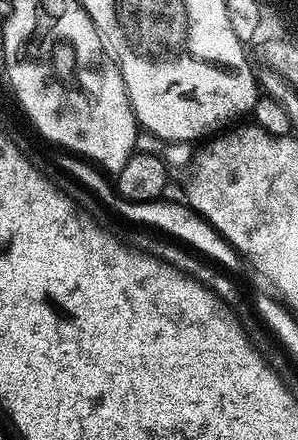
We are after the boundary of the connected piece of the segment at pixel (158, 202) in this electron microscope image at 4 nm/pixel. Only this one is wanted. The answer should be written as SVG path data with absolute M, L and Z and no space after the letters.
M64 149L55 151L53 157L56 165L69 173L73 178L77 179L81 184L91 189L105 204L113 205L114 209L118 213L135 222L143 223L145 225L153 225L161 230L162 234L189 246L192 250L195 250L198 254L217 262L224 270L234 273L233 271L239 271L245 266L245 261L242 255L234 249L217 230L209 224L202 216L195 212L191 207L186 204L171 203L165 201L166 199L156 199L149 201L133 201L124 198L123 196L116 195L114 186L106 179L106 174L99 170L94 164L90 163L86 159L82 159L78 155L74 155L72 152L68 152Z

